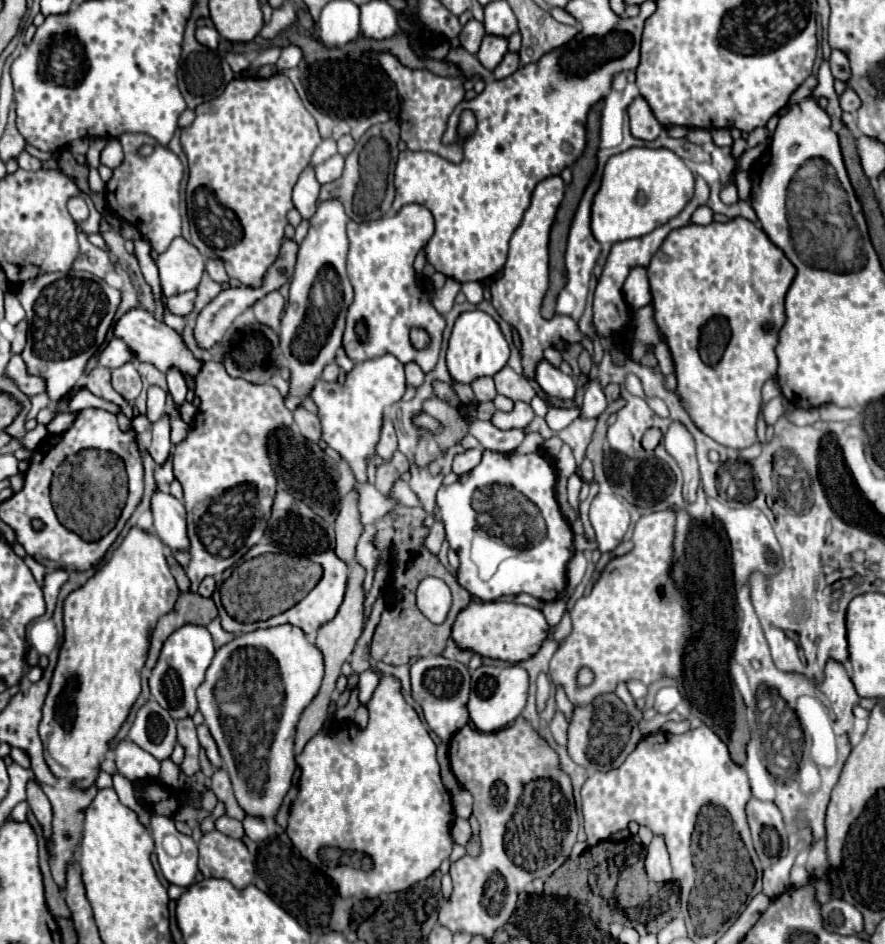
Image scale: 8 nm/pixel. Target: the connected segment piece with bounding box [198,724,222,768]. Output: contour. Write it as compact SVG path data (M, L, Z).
M202 724L202 726L198 726L198 740L200 740L200 744L206 748L206 754L208 754L208 758L210 758L210 762L218 768L222 762L220 762L220 754L218 754L218 748L216 748L216 742L212 740L212 736L210 736L210 730Z

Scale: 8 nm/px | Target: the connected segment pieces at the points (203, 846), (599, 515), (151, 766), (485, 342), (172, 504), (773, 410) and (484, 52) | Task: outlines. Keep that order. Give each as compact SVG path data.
M212 830L202 836L198 848L198 868L206 878L226 878L236 888L244 888L252 882L254 864L242 840Z
M600 492L590 504L590 522L596 530L598 550L612 552L630 526L630 514L618 496L612 492Z
M120 740L114 748L116 770L128 780L152 780L160 774L160 762L132 740Z
M480 310L464 312L458 316L452 336L450 336L448 352L446 352L448 372L454 382L472 384L476 378L494 376L498 370L502 370L506 366L508 356L510 356L510 348L492 316L488 316L486 312L480 312Z
M154 490L152 514L156 536L172 550L188 550L190 542L186 536L186 510L182 502L168 492Z
M778 396L778 398L772 398L770 402L766 402L762 414L764 414L764 420L766 420L768 426L776 424L776 420L784 414L784 402L782 402L782 398Z
M486 34L476 56L478 56L480 64L482 64L486 70L492 72L492 70L502 62L502 56L504 56L506 52L508 52L508 38Z

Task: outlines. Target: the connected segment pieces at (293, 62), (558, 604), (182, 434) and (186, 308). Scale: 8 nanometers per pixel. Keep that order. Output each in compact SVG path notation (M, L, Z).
M288 44L288 46L284 46L282 56L280 56L280 60L278 60L276 66L278 68L296 68L302 58L304 58L302 56L302 48L298 48L296 44Z
M562 598L552 600L552 602L546 602L544 608L542 608L542 612L544 612L548 624L550 624L550 626L556 626L556 624L562 620L564 612L566 612L566 602L564 602Z
M172 418L172 444L180 444L188 434L188 424L182 418Z
M190 290L190 292L184 292L184 294L178 294L178 296L170 296L166 306L172 314L184 318L188 316L192 310L194 310L194 300L196 300L198 292L196 290Z

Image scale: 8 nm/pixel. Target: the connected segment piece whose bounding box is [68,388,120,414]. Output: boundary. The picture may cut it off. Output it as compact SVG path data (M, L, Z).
M80 388L80 390L72 396L70 406L68 406L68 412L70 412L70 414L76 414L76 412L86 410L86 408L90 408L90 406L92 406L92 408L104 408L104 410L114 412L114 414L120 412L120 408L118 408L114 402L100 400L100 398L96 398L94 394L90 394L86 388Z

